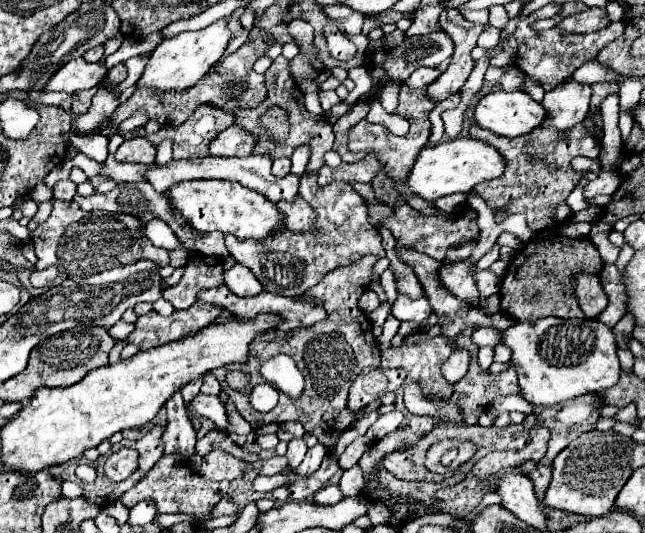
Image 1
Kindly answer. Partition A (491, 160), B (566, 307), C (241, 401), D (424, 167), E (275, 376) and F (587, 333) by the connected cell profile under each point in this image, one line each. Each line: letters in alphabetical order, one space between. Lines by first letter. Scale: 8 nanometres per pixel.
A D
B
C
E
F

